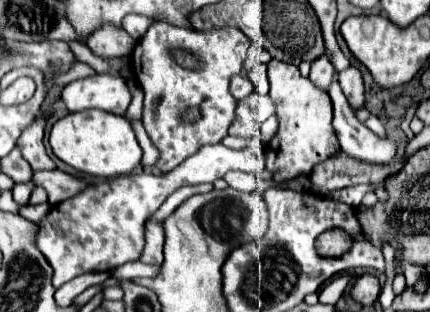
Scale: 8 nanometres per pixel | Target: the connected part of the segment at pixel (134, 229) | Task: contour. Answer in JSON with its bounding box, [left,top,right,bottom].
[36,144,254,288]

